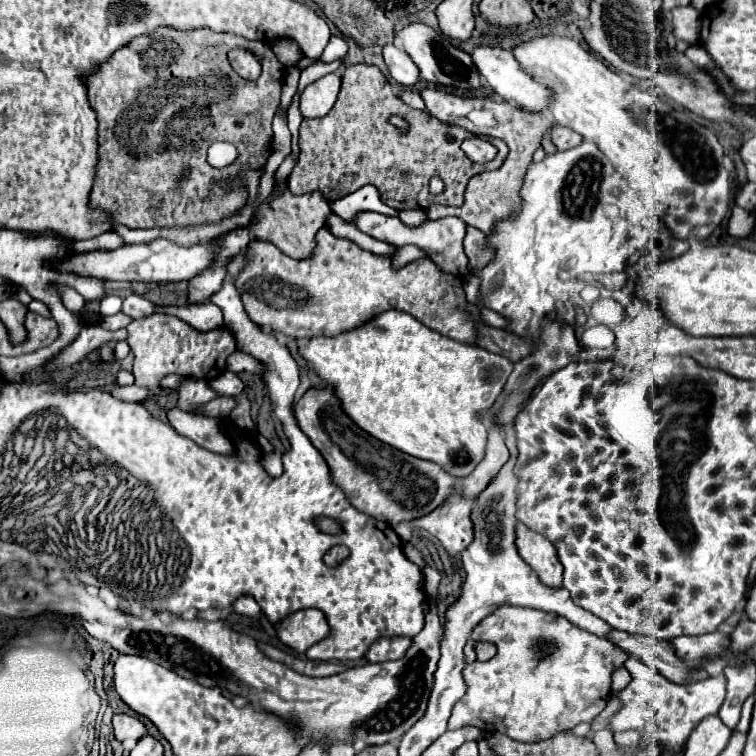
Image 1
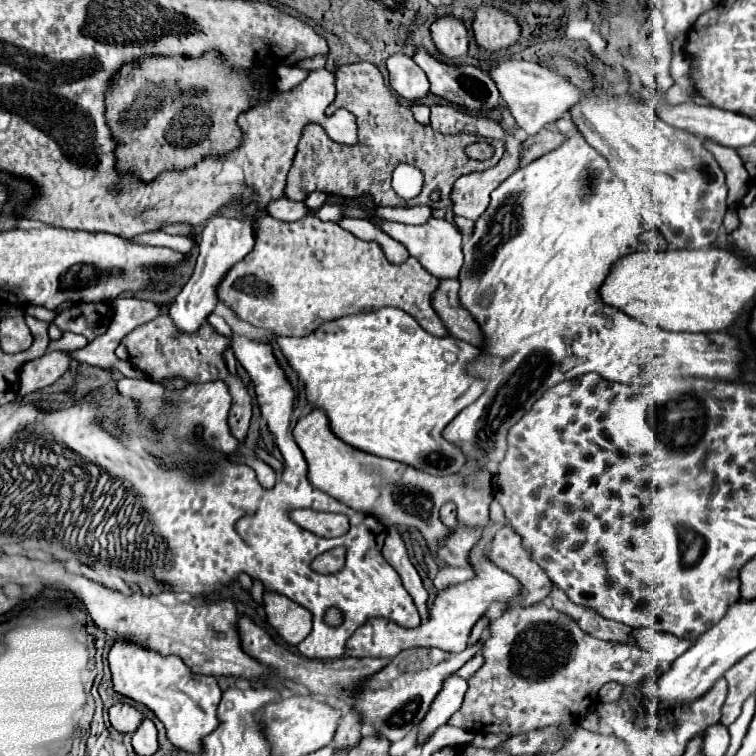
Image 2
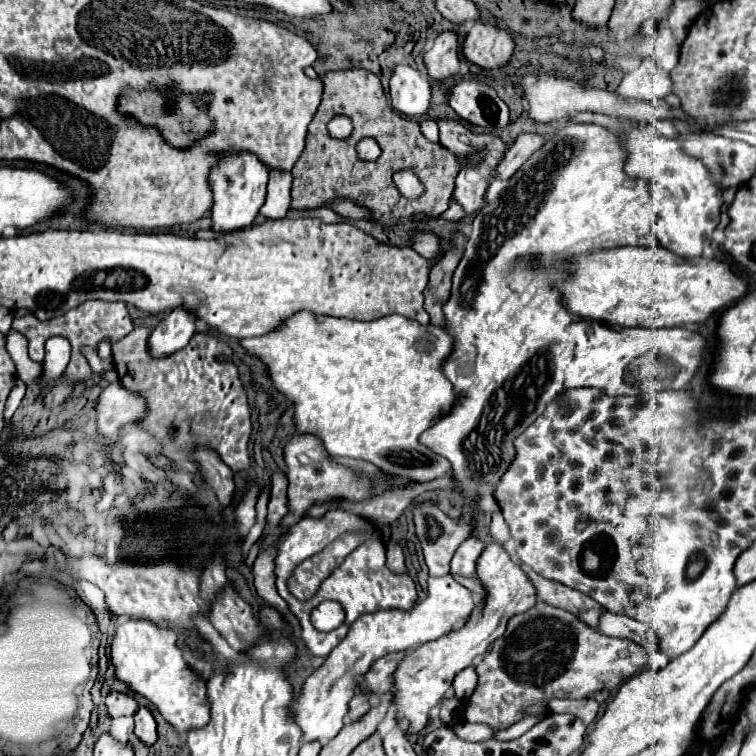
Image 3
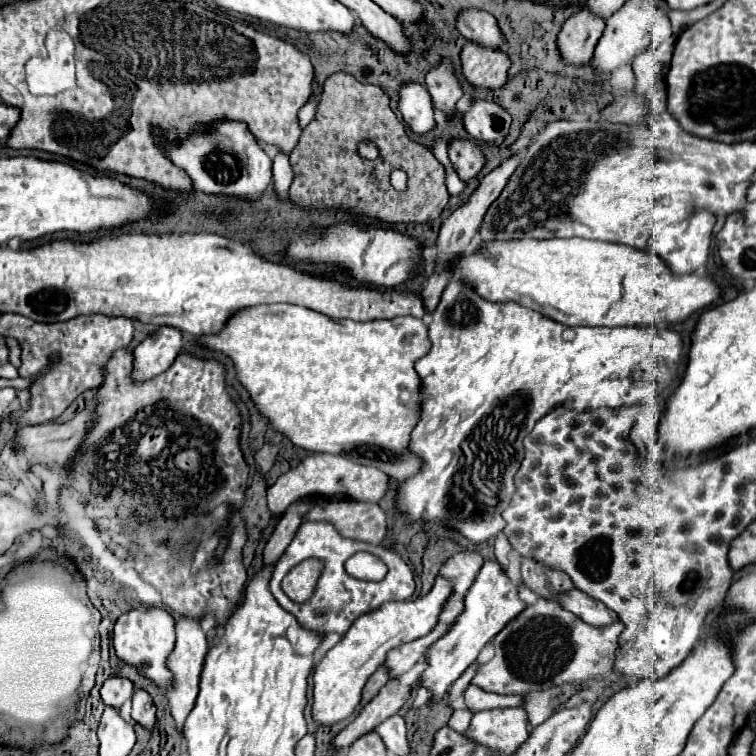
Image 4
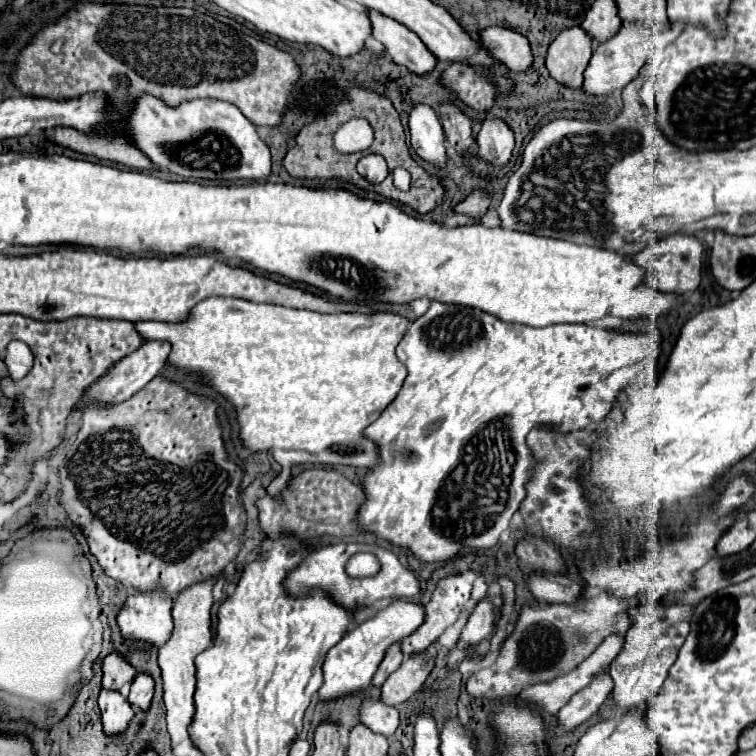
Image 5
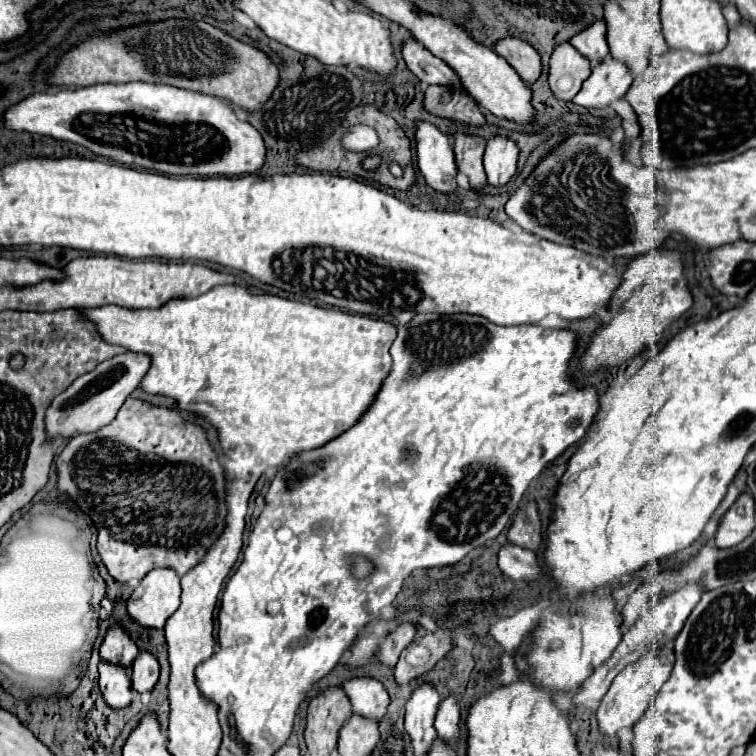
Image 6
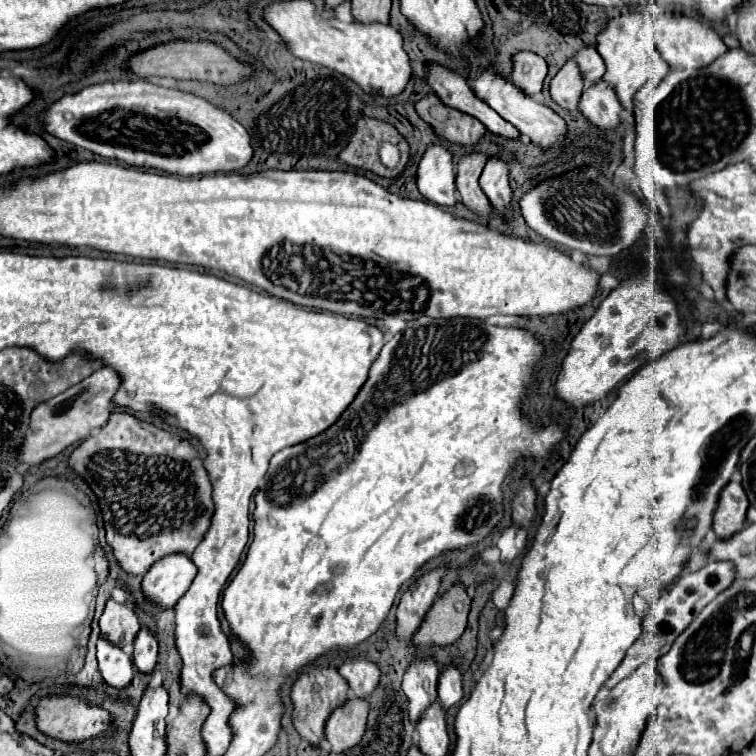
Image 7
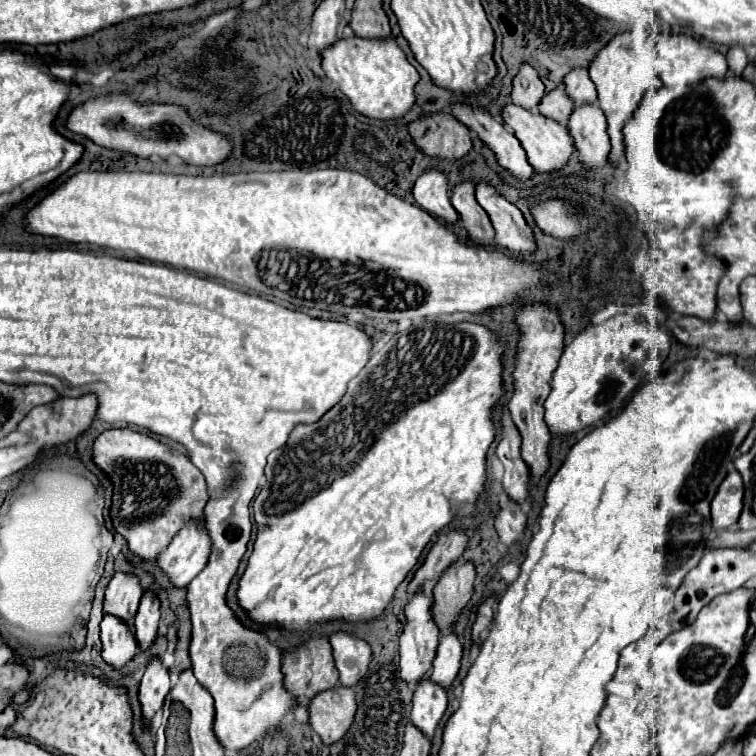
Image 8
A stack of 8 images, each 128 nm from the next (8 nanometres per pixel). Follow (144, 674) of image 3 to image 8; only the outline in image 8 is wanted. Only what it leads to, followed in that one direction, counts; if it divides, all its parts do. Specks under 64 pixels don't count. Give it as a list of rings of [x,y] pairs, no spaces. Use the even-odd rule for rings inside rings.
[[[190,522],[156,558],[156,564],[168,576],[174,588],[186,588],[206,566],[208,554],[210,538],[206,528],[196,526],[196,522]]]

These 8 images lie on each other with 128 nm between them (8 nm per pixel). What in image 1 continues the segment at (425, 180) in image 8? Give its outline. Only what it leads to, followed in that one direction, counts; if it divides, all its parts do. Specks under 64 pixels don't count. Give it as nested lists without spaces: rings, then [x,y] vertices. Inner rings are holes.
[[[386,44],[382,54],[384,54],[384,62],[396,82],[410,88],[420,80],[420,72],[418,72],[416,64],[412,62],[412,58],[404,50],[396,48],[394,44]]]

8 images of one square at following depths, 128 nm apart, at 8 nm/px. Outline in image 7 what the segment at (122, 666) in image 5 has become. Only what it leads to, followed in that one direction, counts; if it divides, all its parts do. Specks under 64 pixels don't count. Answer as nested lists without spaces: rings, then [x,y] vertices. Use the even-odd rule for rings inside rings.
[[[108,600],[106,610],[100,618],[100,630],[104,640],[108,640],[110,644],[116,644],[118,648],[124,648],[134,642],[140,630],[140,624],[134,610],[114,600]]]

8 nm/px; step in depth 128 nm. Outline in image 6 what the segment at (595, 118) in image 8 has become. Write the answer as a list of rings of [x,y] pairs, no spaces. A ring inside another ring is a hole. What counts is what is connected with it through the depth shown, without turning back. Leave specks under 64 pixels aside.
[[[606,56],[592,68],[592,74],[582,84],[582,90],[572,100],[584,108],[604,108],[614,100],[620,100],[630,88],[634,76],[626,62]]]

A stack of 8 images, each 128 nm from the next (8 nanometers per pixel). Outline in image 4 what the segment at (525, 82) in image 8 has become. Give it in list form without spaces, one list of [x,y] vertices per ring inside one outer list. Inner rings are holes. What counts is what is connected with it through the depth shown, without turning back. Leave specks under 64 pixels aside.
[[[468,8],[456,16],[456,28],[464,38],[472,42],[492,48],[504,48],[504,38],[500,36],[496,18],[488,12]]]

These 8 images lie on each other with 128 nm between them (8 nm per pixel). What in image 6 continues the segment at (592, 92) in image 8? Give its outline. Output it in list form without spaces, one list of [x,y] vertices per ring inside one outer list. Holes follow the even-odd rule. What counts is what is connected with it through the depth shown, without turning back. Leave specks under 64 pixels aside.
[[[596,20],[596,24],[590,24],[588,28],[584,28],[584,32],[578,32],[570,42],[576,50],[584,52],[584,56],[592,64],[598,64],[602,58],[606,58],[610,54],[608,42],[606,42],[604,20]]]

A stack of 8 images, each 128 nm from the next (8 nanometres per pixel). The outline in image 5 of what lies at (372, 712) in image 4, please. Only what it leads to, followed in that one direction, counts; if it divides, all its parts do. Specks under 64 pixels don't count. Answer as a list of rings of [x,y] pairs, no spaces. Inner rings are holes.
[[[428,650],[420,656],[412,656],[404,660],[400,668],[392,672],[388,680],[382,684],[380,700],[388,706],[404,704],[408,698],[412,698],[420,690],[420,686],[424,684],[424,680],[428,678],[434,666],[432,662],[434,662],[434,654]]]

